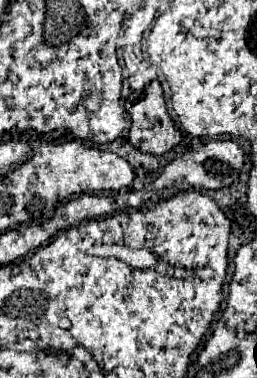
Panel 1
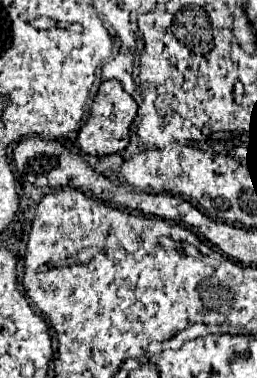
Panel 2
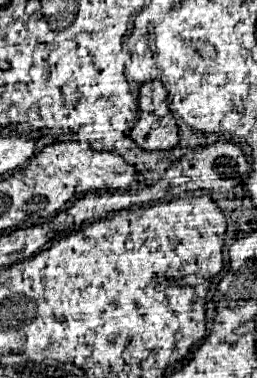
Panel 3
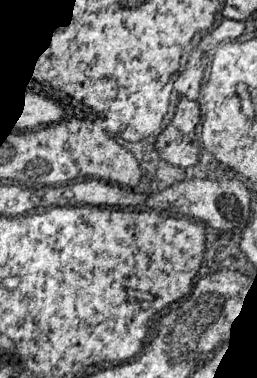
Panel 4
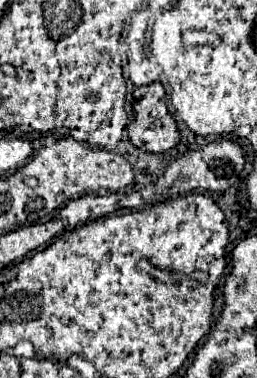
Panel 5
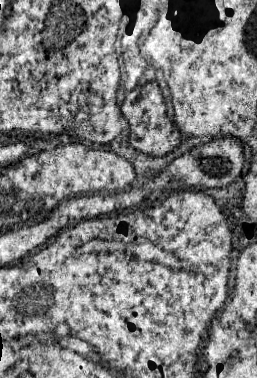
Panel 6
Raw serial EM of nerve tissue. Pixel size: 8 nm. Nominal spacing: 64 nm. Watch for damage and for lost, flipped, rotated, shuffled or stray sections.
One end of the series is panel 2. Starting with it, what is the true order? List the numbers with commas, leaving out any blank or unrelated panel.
2, 6, 1, 5, 3, 4

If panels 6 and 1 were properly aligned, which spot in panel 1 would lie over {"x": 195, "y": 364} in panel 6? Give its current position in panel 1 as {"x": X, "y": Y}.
{"x": 195, "y": 364}

